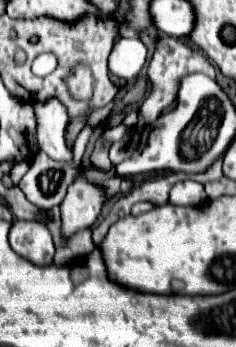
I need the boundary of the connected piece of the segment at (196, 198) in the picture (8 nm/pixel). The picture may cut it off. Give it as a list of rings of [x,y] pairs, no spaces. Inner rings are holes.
[[[181,180],[171,188],[169,202],[177,206],[201,206],[207,200],[203,184],[195,180]]]

